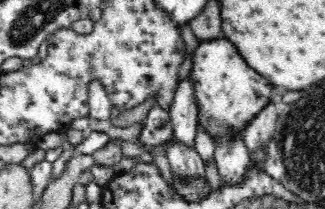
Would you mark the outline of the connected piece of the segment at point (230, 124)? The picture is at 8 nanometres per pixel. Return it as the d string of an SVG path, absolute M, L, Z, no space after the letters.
M224 37L199 42L193 53L188 82L192 84L192 95L196 98L197 128L202 127L216 144L224 139L243 139L254 119L271 103L272 85L252 71Z

